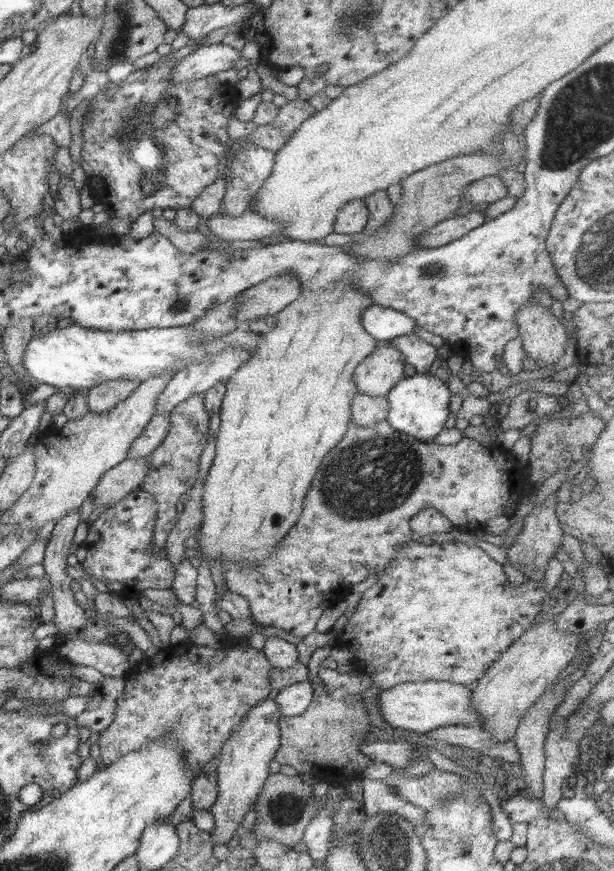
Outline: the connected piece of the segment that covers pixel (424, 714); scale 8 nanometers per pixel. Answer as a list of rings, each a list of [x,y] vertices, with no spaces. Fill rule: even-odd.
[[[405,682],[381,689],[378,704],[382,718],[394,728],[424,734],[441,726],[464,725],[481,728],[481,718],[471,706],[471,690],[453,682]]]

